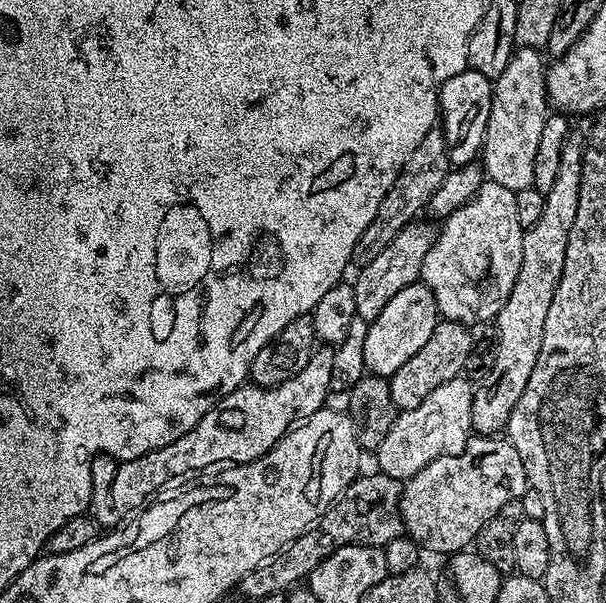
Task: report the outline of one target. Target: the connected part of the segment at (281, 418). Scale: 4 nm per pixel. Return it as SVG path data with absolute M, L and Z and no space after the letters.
M314 348L307 367L303 367L295 379L287 379L287 383L274 389L264 389L252 383L243 384L231 391L224 401L217 402L215 409L207 411L197 426L187 431L187 435L175 439L175 443L167 443L167 447L159 447L159 451L120 462L109 485L98 484L94 488L91 513L98 526L120 526L124 517L132 518L144 509L160 494L157 492L164 485L171 484L176 477L185 477L196 469L209 469L212 465L246 465L267 455L267 451L271 451L271 447L275 447L275 443L279 443L279 439L283 439L290 429L325 408L325 400L330 393L332 358L332 348Z

